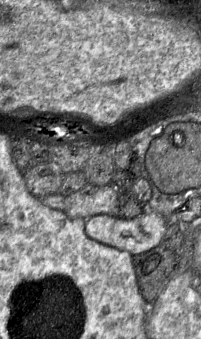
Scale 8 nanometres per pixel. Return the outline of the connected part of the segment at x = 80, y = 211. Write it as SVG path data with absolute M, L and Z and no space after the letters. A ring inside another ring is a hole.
M87 183L65 197L64 212L70 218L90 218L97 214L119 216L119 192L110 184Z

